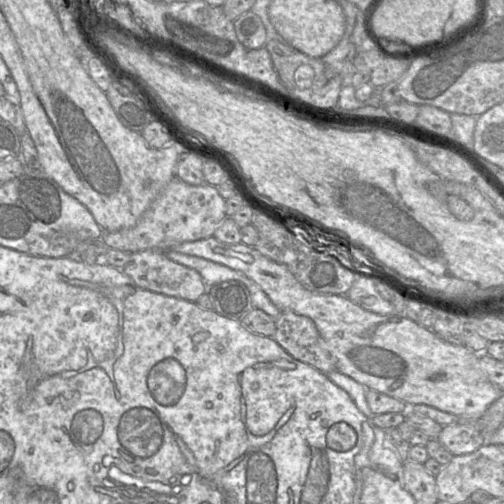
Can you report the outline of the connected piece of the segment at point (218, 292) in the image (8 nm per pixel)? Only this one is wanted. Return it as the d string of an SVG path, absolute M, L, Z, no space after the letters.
M230 280L207 288L214 311L231 318L240 319L253 309L248 288L240 281Z

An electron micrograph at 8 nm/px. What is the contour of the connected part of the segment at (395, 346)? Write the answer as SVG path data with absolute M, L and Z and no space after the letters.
M211 236L196 241L182 242L171 249L182 254L211 260L240 271L257 283L278 309L289 310L311 318L326 342L329 351L335 357L335 370L361 383L366 389L372 389L399 399L408 406L417 404L432 406L441 411L460 416L460 419L479 419L503 393L486 378L478 360L480 353L475 353L465 345L448 343L438 337L431 329L420 326L407 317L379 315L370 312L353 303L346 295L312 292L295 278L285 264L278 263L261 254L254 246L248 246L242 242L229 244Z

